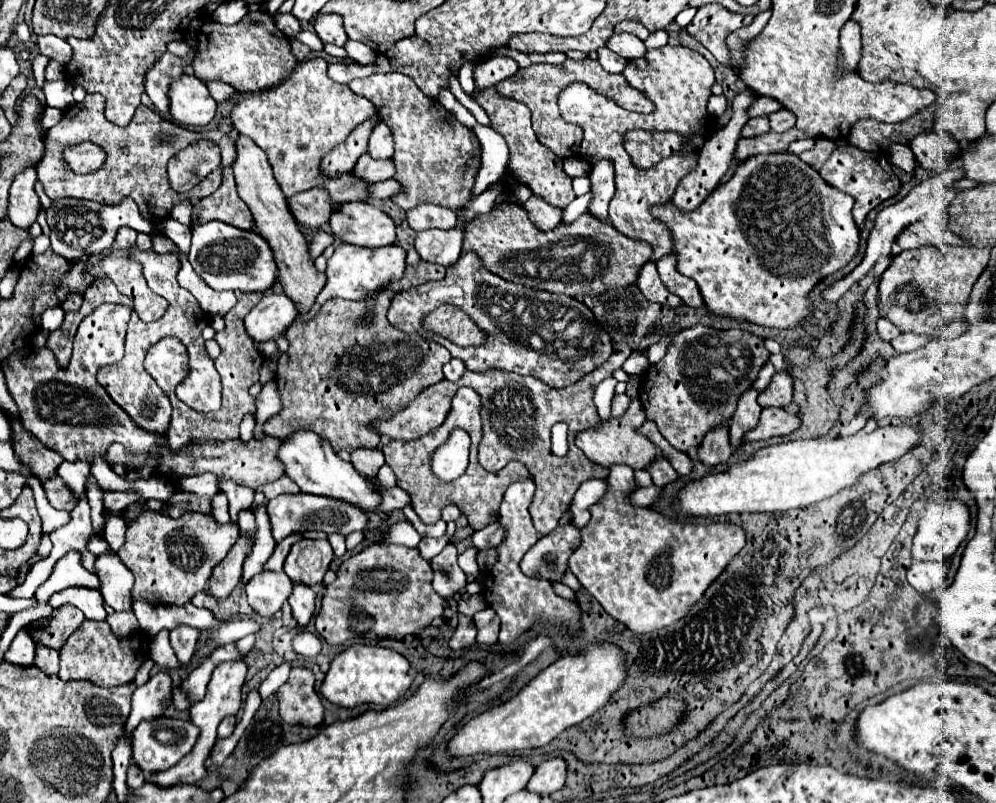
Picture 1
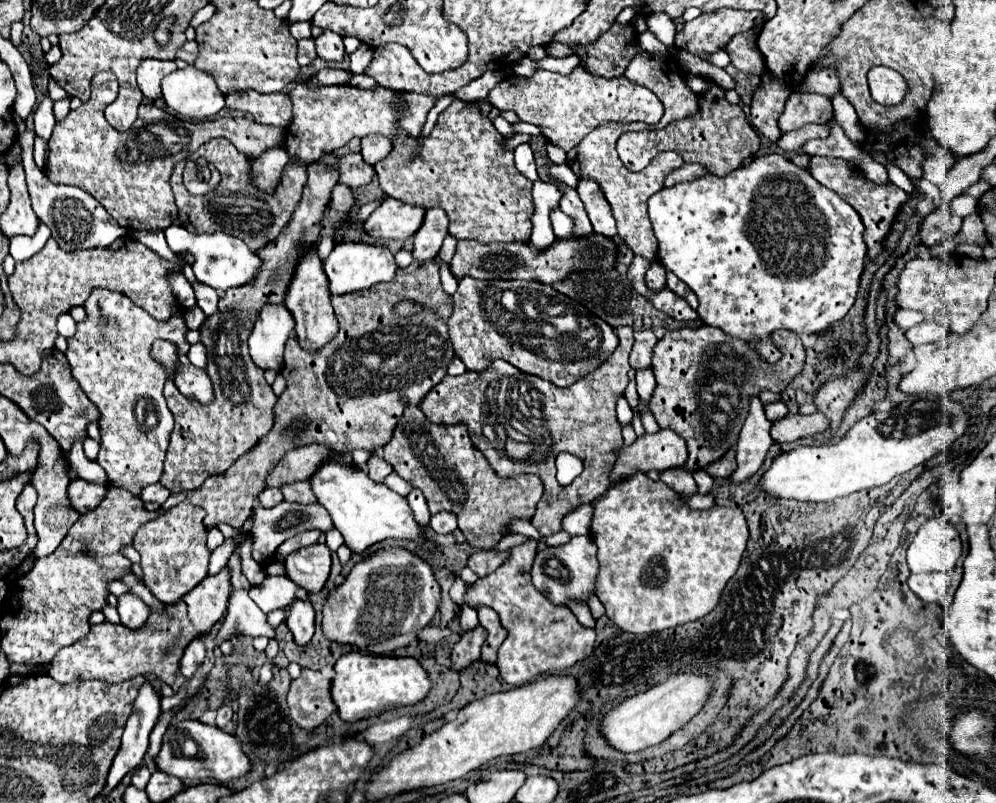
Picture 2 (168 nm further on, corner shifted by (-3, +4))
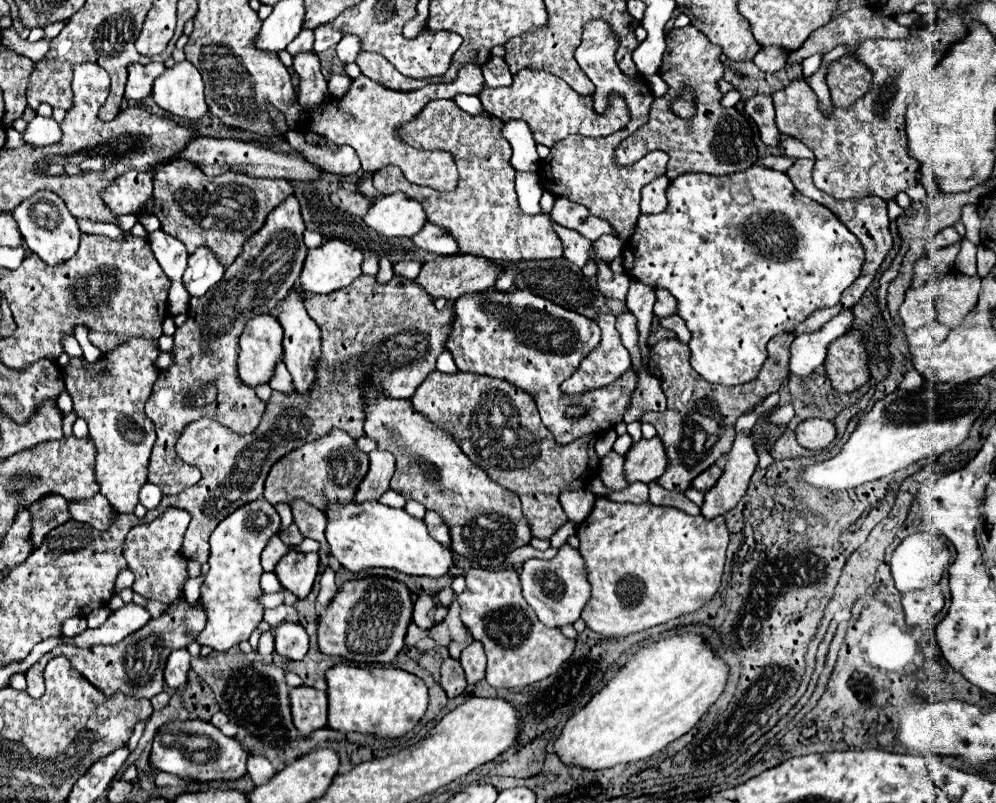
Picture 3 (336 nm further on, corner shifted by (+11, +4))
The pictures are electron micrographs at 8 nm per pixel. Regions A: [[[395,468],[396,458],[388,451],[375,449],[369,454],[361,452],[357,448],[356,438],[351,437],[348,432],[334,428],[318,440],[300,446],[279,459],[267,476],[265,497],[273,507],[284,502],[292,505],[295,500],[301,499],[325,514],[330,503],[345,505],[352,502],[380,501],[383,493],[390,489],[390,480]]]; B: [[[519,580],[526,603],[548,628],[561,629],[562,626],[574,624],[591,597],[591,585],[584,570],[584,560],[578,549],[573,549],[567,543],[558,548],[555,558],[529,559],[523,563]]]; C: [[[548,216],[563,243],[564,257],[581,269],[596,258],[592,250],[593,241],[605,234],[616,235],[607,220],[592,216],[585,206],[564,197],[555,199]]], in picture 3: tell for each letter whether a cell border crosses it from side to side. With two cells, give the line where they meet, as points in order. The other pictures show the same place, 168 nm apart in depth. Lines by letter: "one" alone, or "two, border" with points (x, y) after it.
A: two, border (368, 454), (368, 469), (357, 486), (354, 501)
B: one
C: two, border (553, 223), (559, 223), (564, 227), (568, 227), (592, 241)

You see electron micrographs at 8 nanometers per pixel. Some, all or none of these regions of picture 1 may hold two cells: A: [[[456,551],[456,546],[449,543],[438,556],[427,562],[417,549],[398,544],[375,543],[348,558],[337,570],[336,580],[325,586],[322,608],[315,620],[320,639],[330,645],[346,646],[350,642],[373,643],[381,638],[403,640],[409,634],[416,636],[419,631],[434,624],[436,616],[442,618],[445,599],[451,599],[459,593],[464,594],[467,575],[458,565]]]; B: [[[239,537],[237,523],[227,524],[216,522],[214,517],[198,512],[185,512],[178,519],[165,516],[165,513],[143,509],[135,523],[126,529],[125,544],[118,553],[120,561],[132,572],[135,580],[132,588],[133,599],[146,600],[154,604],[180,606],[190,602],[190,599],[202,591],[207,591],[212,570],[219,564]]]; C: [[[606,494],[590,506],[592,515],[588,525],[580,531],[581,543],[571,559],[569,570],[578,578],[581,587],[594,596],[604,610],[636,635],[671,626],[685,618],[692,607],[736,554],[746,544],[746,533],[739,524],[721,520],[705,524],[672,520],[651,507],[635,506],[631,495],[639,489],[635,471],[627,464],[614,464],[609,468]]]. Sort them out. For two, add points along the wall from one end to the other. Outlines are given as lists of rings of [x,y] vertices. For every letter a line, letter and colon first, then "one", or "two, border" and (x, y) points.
A: two, border (430, 562), (432, 571), (430, 582), (432, 588), (445, 598)
B: one
C: one

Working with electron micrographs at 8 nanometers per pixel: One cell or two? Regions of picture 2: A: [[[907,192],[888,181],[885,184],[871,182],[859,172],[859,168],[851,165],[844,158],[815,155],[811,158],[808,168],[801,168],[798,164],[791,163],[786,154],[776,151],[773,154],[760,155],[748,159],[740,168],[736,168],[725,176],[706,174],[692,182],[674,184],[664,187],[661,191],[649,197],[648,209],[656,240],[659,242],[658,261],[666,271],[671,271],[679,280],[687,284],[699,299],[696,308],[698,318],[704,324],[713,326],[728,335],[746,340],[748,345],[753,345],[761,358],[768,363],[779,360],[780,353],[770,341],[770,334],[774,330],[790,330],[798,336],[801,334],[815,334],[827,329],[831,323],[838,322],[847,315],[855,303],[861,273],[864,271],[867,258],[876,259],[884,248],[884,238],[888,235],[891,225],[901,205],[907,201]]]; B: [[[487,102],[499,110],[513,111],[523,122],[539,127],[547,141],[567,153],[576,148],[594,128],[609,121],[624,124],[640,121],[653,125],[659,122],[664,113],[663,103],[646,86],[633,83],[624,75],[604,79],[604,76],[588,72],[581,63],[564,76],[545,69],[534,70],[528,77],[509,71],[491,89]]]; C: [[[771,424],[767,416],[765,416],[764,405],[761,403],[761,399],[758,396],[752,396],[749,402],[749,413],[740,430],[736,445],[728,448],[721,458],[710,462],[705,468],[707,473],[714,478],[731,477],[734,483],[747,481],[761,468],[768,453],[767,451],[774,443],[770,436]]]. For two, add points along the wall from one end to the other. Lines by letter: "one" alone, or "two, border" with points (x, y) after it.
A: two, border (808, 168), (818, 181), (834, 191), (858, 213), (864, 227), (863, 241), (868, 257)
B: one
C: two, border (734, 447), (736, 467), (731, 476)

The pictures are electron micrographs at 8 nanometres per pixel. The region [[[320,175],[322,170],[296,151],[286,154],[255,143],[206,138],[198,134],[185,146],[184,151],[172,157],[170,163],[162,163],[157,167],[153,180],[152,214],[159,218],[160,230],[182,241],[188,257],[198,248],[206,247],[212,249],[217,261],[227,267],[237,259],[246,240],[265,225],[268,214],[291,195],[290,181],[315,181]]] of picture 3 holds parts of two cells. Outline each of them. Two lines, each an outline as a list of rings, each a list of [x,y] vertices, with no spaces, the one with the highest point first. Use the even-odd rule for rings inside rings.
[[[200,134],[196,135],[196,137],[185,146],[184,151],[180,151],[180,153],[172,157],[171,160],[192,161],[194,165],[197,165],[197,168],[201,169],[203,173],[210,177],[219,176],[225,173],[226,170],[241,172],[257,178],[283,178],[287,181],[315,181],[322,175],[322,170],[320,170],[318,166],[314,166],[314,164],[305,160],[305,157],[296,151],[286,154],[283,152],[275,152],[260,145],[258,146],[255,143],[233,139],[206,138]]]
[[[185,160],[159,165],[153,182],[152,214],[159,218],[160,230],[182,241],[188,257],[198,248],[212,249],[224,267],[233,264],[246,240],[261,230],[268,214],[292,193],[290,181],[283,178],[257,178],[232,170],[210,177],[192,161]]]

